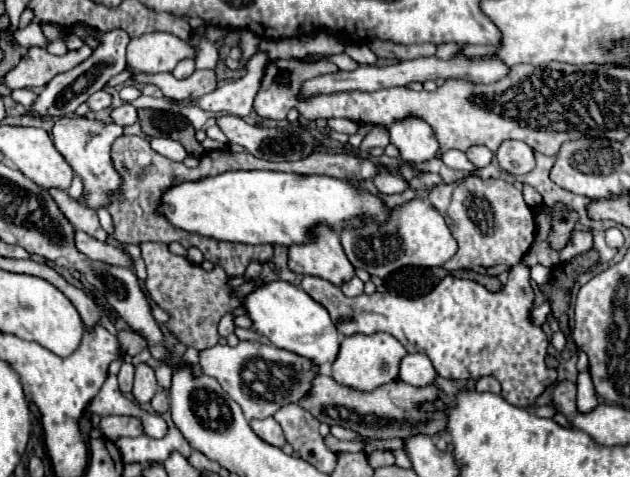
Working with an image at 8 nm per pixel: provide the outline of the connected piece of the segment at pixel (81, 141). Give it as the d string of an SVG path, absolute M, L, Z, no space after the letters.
M58 118L52 130L52 140L58 152L66 158L66 162L72 166L72 170L82 178L84 182L84 206L98 210L98 208L108 208L110 200L114 194L118 194L122 178L112 166L110 158L110 146L112 142L122 136L122 126L118 124L104 124L98 120L88 120L88 118Z

